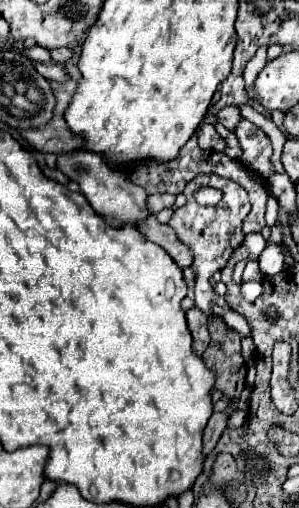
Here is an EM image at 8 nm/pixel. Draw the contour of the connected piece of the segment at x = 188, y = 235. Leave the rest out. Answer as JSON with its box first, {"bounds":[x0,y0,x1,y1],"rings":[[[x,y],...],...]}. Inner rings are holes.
{"bounds":[169,174,249,316],"rings":[[[201,174],[191,180],[187,186],[185,186],[185,192],[187,196],[187,204],[183,208],[177,208],[169,220],[169,226],[177,232],[179,240],[189,246],[195,254],[195,272],[197,272],[197,284],[195,284],[195,304],[197,308],[207,314],[207,316],[213,316],[213,288],[209,284],[209,278],[217,271],[221,271],[227,266],[231,254],[243,244],[243,230],[241,230],[241,224],[245,220],[245,216],[249,214],[249,196],[245,192],[245,188],[241,188],[241,184],[229,180],[229,178],[221,178],[221,176],[215,176],[215,174]],[[203,186],[211,186],[211,188],[217,188],[223,192],[223,198],[219,204],[215,206],[201,206],[197,200],[195,200],[195,190],[203,188]]]}

